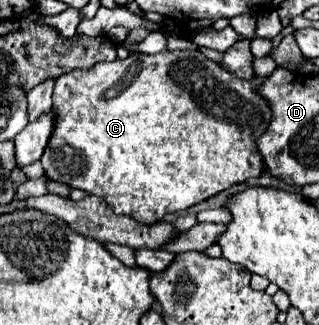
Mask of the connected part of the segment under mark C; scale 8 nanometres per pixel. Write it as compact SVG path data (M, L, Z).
M173 50L173 52L159 52L159 54L141 54L133 52L125 60L113 60L113 62L99 62L91 70L75 70L69 74L63 74L55 80L55 90L53 90L53 132L49 138L49 144L41 156L41 164L45 168L45 174L51 180L59 180L67 186L81 188L87 194L95 194L105 198L107 204L111 204L115 214L125 214L141 224L155 224L159 222L167 212L181 212L191 208L193 204L199 204L207 200L209 196L215 196L217 192L229 188L231 184L237 182L247 182L249 178L255 178L261 174L265 168L261 154L257 152L255 140L261 136L271 120L271 110L269 104L255 92L255 82L253 80L241 80L229 70L225 70L221 64L209 60L205 54L199 50Z

